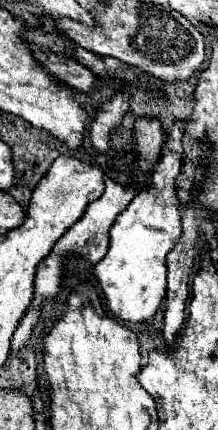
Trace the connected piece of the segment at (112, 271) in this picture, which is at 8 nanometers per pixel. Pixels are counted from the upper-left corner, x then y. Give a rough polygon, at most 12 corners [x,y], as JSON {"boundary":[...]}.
{"boundary":[[179,155],[109,233],[95,277],[111,313],[149,321],[181,235]]}

